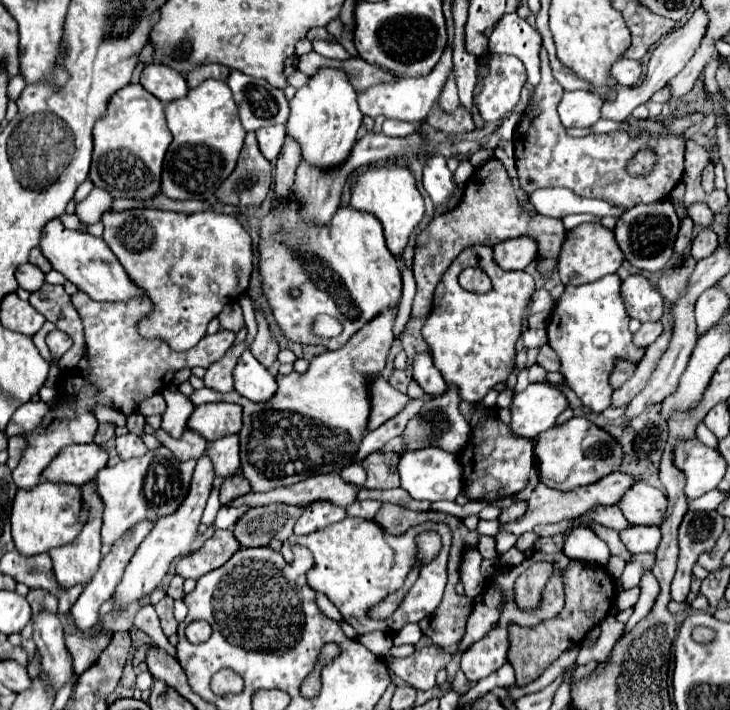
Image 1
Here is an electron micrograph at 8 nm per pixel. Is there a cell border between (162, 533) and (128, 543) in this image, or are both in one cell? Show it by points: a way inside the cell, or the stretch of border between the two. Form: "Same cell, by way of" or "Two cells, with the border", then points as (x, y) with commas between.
Two cells, with the border (112, 598), (113, 590), (116, 590), (118, 583), (120, 583), (124, 569), (126, 569), (132, 557), (136, 554), (140, 543), (152, 532), (155, 522)

